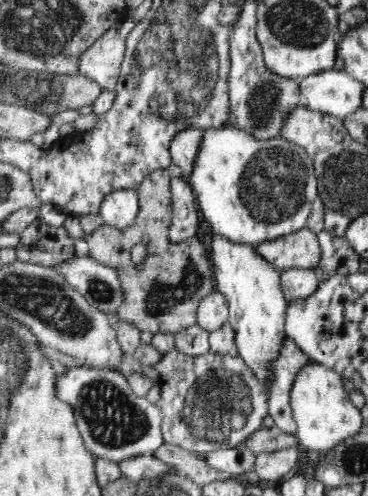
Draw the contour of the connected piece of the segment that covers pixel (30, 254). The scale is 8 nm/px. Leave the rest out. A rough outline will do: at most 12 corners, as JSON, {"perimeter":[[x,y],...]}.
{"perimeter":[[37,219],[20,235],[22,263],[56,268],[76,259],[64,226]]}

